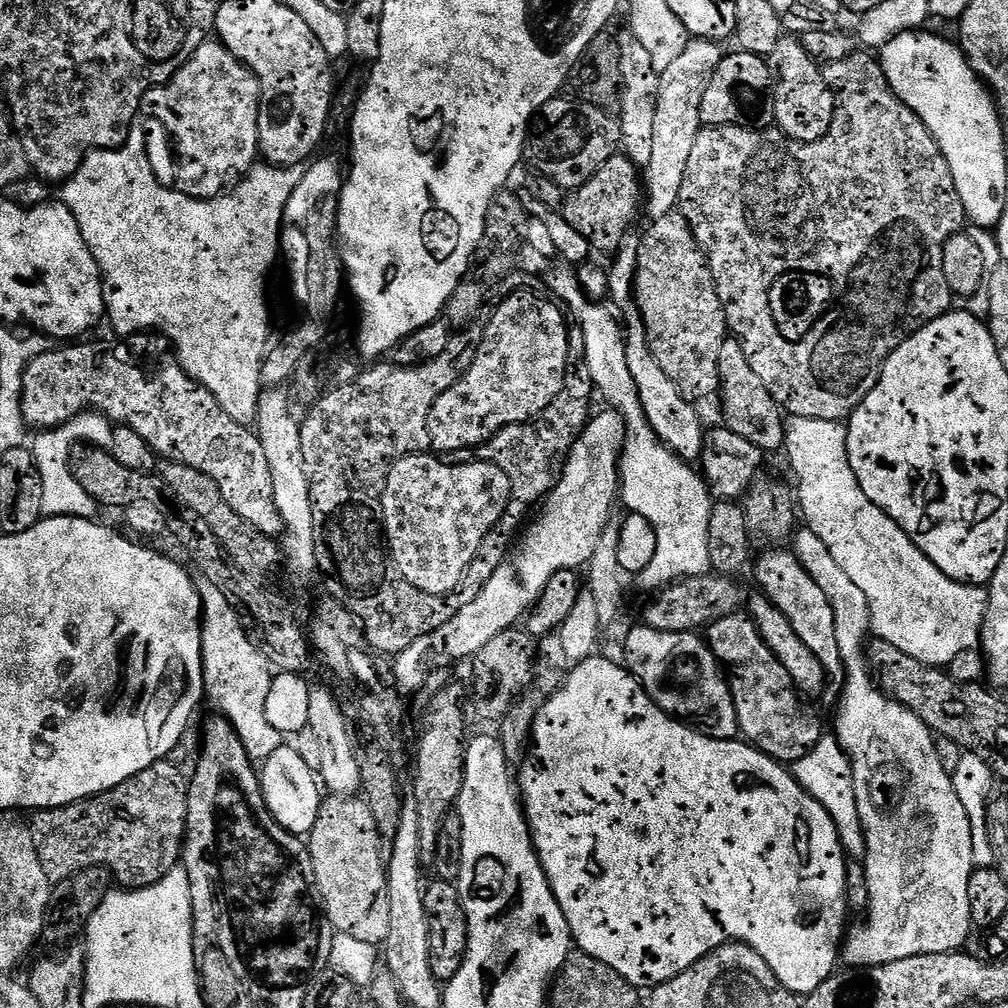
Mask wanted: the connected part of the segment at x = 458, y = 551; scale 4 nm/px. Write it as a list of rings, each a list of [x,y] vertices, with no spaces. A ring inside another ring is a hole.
[[[430,454],[400,459],[388,471],[382,494],[382,530],[397,575],[435,596],[459,589],[482,539],[507,515],[513,500],[510,478],[493,462],[444,462]]]

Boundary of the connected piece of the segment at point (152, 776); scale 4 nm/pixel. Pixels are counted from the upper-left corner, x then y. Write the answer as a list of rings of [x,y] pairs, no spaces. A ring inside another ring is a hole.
[[[165,758],[156,764],[150,765],[146,770],[134,774],[126,782],[114,786],[105,792],[99,792],[97,796],[92,796],[89,800],[79,800],[73,804],[67,804],[61,808],[41,808],[31,813],[30,827],[34,838],[34,850],[38,850],[38,862],[42,862],[42,870],[46,870],[46,878],[53,886],[60,884],[66,878],[70,878],[79,872],[85,872],[87,868],[107,868],[112,874],[112,879],[121,889],[131,890],[134,888],[149,888],[158,883],[170,870],[181,863],[184,851],[184,833],[188,826],[188,780],[178,769],[172,765],[171,759]]]

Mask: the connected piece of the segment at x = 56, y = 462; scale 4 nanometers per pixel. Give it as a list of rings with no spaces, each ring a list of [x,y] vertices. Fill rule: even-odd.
[[[82,412],[70,422],[57,428],[50,428],[39,433],[36,441],[30,444],[32,457],[38,466],[38,474],[42,474],[42,510],[44,516],[77,516],[83,520],[93,519],[98,512],[98,505],[78,482],[72,473],[72,453],[81,446],[103,448],[105,450],[114,442],[112,433],[114,425],[111,420],[98,412]]]

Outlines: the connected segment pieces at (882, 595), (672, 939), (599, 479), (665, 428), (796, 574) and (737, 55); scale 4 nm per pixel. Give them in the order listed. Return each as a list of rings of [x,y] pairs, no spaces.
[[[818,418],[789,419],[786,424],[786,453],[792,459],[792,472],[800,483],[798,488],[798,508],[803,523],[811,532],[818,534],[826,542],[826,550],[842,566],[842,571],[854,581],[854,586],[862,590],[868,599],[868,609],[872,615],[871,631],[890,646],[898,646],[902,654],[918,658],[918,662],[933,666],[946,666],[962,650],[980,648],[980,627],[988,605],[988,594],[983,587],[975,584],[960,584],[946,578],[918,546],[890,519],[884,511],[858,486],[854,470],[850,470],[848,457],[848,429],[839,420],[819,420]]]
[[[593,654],[590,658],[579,661],[569,671],[568,679],[544,703],[542,710],[538,714],[538,718],[534,722],[530,747],[524,757],[523,764],[519,765],[518,768],[518,792],[522,797],[522,807],[528,826],[532,830],[532,845],[536,848],[540,864],[544,867],[544,873],[548,879],[550,890],[554,894],[558,906],[562,906],[562,914],[566,914],[568,928],[572,932],[575,947],[579,951],[598,958],[598,962],[606,962],[606,966],[610,966],[610,970],[618,970],[618,974],[622,974],[622,978],[626,978],[630,983],[635,984],[637,989],[651,990],[658,984],[664,984],[670,978],[682,974],[682,970],[694,966],[694,962],[698,962],[703,956],[714,951],[715,948],[721,948],[729,942],[748,944],[755,952],[762,954],[762,958],[766,958],[766,966],[770,966],[770,970],[774,970],[778,982],[782,982],[782,986],[786,986],[786,990],[796,993],[797,997],[800,998],[810,995],[814,990],[818,990],[818,986],[822,986],[822,982],[829,980],[837,971],[836,960],[838,964],[838,957],[842,952],[842,941],[846,935],[846,923],[844,924],[844,919],[850,916],[848,899],[846,898],[846,866],[848,865],[848,860],[846,859],[844,847],[840,845],[838,830],[834,826],[830,814],[826,814],[826,810],[821,804],[814,802],[812,795],[793,778],[791,771],[785,765],[780,764],[777,760],[770,759],[766,753],[758,751],[757,748],[752,747],[751,744],[745,742],[743,739],[715,740],[709,736],[703,736],[695,728],[681,724],[680,721],[675,720],[672,716],[667,716],[649,698],[644,687],[637,682],[635,676],[628,671],[627,667],[608,662],[601,654]]]
[[[605,407],[589,419],[582,434],[574,442],[562,465],[556,487],[548,493],[539,509],[540,517],[519,541],[520,553],[516,564],[506,562],[482,586],[482,594],[470,602],[429,636],[418,638],[414,646],[395,653],[394,671],[396,685],[401,693],[416,692],[428,680],[428,667],[441,656],[444,660],[475,658],[498,634],[515,629],[538,602],[546,582],[562,570],[576,572],[587,566],[598,547],[598,540],[614,514],[620,494],[620,455],[624,452],[626,428],[624,419],[613,408]]]
[[[629,234],[620,243],[620,249],[611,257],[612,268],[607,269],[608,292],[615,311],[622,317],[623,327],[626,329],[626,363],[630,365],[630,374],[634,377],[634,386],[638,386],[638,398],[642,402],[642,408],[646,410],[646,418],[658,434],[658,438],[676,453],[685,462],[696,462],[700,459],[700,451],[704,445],[705,425],[700,425],[700,416],[695,412],[693,401],[685,398],[666,378],[662,366],[654,358],[654,354],[648,345],[648,335],[644,329],[644,320],[640,316],[640,308],[636,304],[636,271],[638,270],[638,250],[640,249],[640,236]]]
[[[776,546],[771,550],[764,550],[768,552],[762,553],[760,557],[755,557],[754,568],[756,564],[759,591],[778,610],[782,610],[782,614],[792,624],[794,634],[798,634],[798,638],[802,638],[802,643],[812,651],[814,658],[822,662],[829,681],[843,681],[844,663],[842,653],[838,650],[838,630],[834,630],[834,610],[830,610],[830,602],[826,594],[822,594],[818,582],[814,582],[814,578],[810,578],[810,574],[806,574],[806,570],[800,565],[795,551],[783,552],[784,550],[783,547]]]
[[[743,50],[730,51],[714,70],[703,95],[701,125],[738,126],[753,130],[768,130],[776,123],[774,114],[773,75],[767,59]]]

